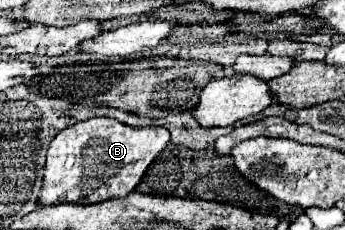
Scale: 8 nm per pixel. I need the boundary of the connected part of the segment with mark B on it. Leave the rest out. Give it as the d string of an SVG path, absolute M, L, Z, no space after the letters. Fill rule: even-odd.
M90 118L62 130L50 144L38 204L98 204L136 190L152 160L170 142L166 128L132 128L112 118Z

